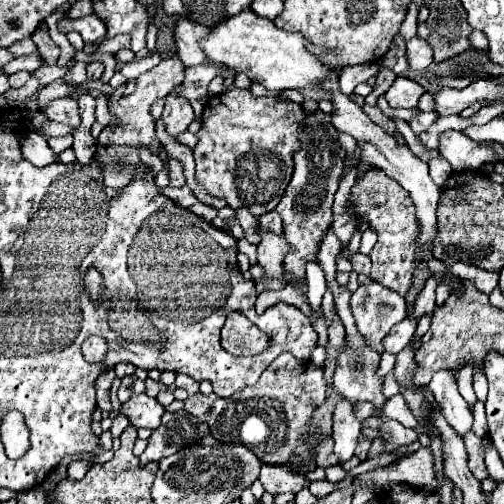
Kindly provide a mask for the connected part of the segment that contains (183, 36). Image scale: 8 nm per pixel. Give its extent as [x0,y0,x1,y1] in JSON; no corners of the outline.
[174,19,210,67]

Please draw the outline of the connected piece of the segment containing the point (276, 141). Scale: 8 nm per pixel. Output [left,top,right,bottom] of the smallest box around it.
[194,89,302,215]

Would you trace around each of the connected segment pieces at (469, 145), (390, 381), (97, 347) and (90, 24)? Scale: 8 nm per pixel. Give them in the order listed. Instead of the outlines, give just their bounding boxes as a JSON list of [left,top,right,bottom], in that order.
[[438,131,498,173],[383,371,399,398],[82,337,106,363],[58,15,106,43]]

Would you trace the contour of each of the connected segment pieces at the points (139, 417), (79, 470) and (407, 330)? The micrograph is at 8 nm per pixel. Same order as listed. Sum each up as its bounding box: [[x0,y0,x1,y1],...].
[[118,393,164,429],[68,461,88,481],[382,319,416,353]]

